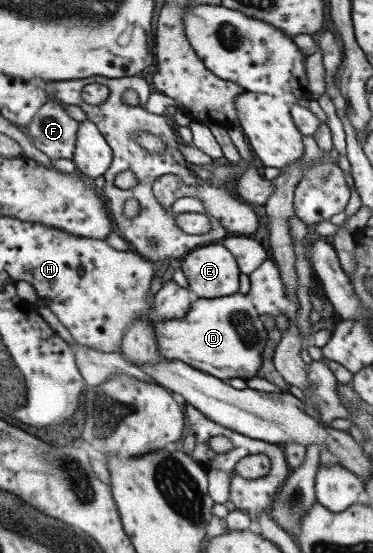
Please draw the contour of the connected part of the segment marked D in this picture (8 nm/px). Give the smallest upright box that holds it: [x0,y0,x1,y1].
[153,293,267,381]

